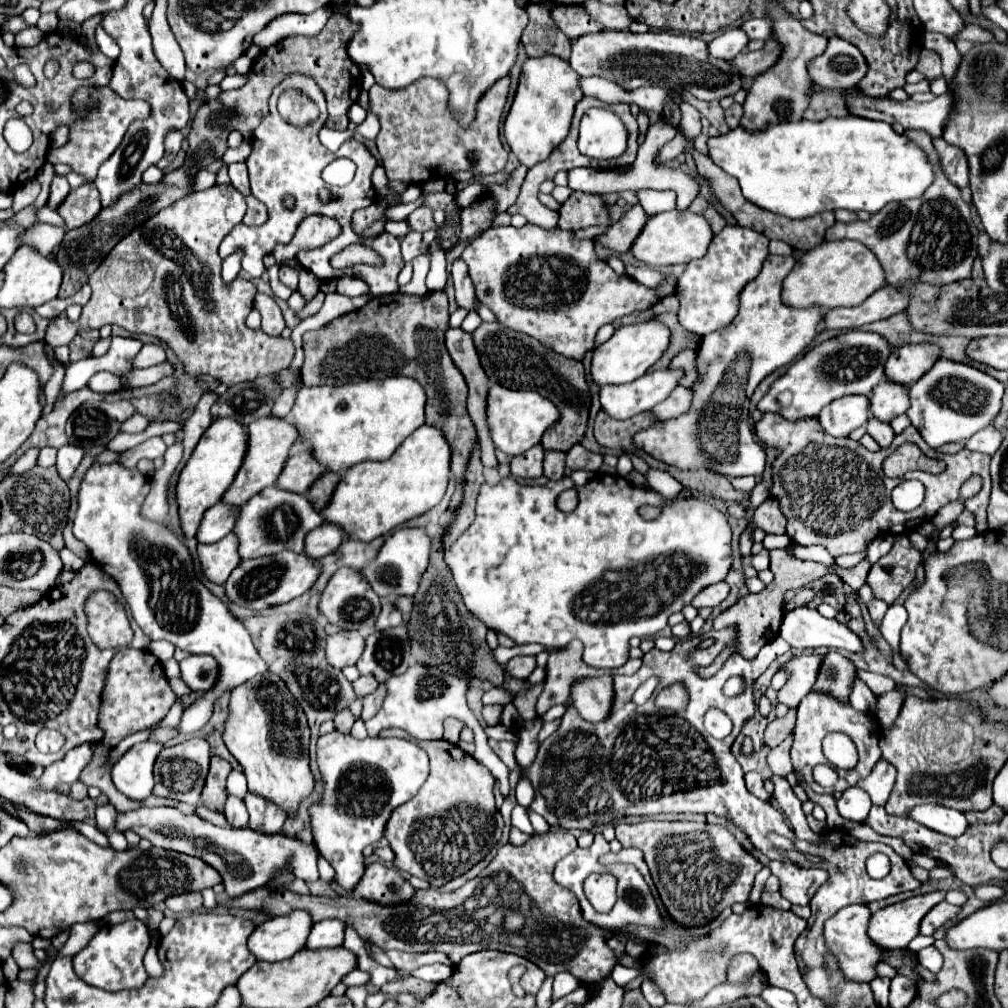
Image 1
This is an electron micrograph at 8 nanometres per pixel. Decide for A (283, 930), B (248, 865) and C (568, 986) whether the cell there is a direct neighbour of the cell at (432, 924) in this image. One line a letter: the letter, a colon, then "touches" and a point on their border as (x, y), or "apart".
A: touches (293, 911)
B: touches (244, 894)
C: touches (572, 975)

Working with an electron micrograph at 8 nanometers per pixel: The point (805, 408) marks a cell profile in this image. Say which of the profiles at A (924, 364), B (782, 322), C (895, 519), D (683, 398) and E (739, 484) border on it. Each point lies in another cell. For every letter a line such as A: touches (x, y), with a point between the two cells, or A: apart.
A: touches (884, 364)
B: touches (795, 359)
C: touches (786, 418)
D: apart
E: apart

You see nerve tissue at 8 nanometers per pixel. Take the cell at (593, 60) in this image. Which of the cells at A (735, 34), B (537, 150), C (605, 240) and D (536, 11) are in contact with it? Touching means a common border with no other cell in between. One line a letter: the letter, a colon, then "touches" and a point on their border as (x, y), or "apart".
A: touches (714, 57)
B: touches (574, 69)
C: apart
D: touches (570, 49)

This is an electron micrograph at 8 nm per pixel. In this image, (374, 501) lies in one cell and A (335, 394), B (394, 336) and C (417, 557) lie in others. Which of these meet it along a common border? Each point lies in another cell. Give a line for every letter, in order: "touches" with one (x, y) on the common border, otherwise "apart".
A: touches (382, 460)
B: touches (446, 441)
C: touches (395, 528)

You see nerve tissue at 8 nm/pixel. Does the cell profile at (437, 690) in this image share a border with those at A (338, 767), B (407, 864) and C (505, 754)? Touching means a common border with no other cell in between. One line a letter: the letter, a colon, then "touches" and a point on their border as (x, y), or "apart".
A: touches (373, 737)
B: touches (485, 767)
C: touches (498, 756)

